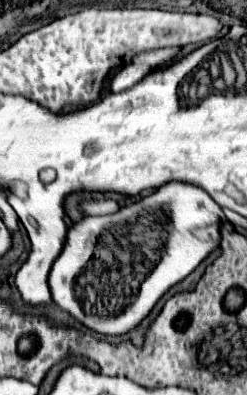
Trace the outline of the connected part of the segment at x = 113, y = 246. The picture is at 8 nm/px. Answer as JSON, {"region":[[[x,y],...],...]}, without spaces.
{"region":[[[166,183],[150,197],[122,207],[114,215],[84,217],[72,225],[66,245],[50,271],[50,291],[56,305],[76,317],[82,325],[104,333],[124,335],[132,331],[158,303],[158,299],[186,275],[190,275],[212,249],[220,245],[220,223],[224,213],[220,205],[204,191],[190,183]]]}

